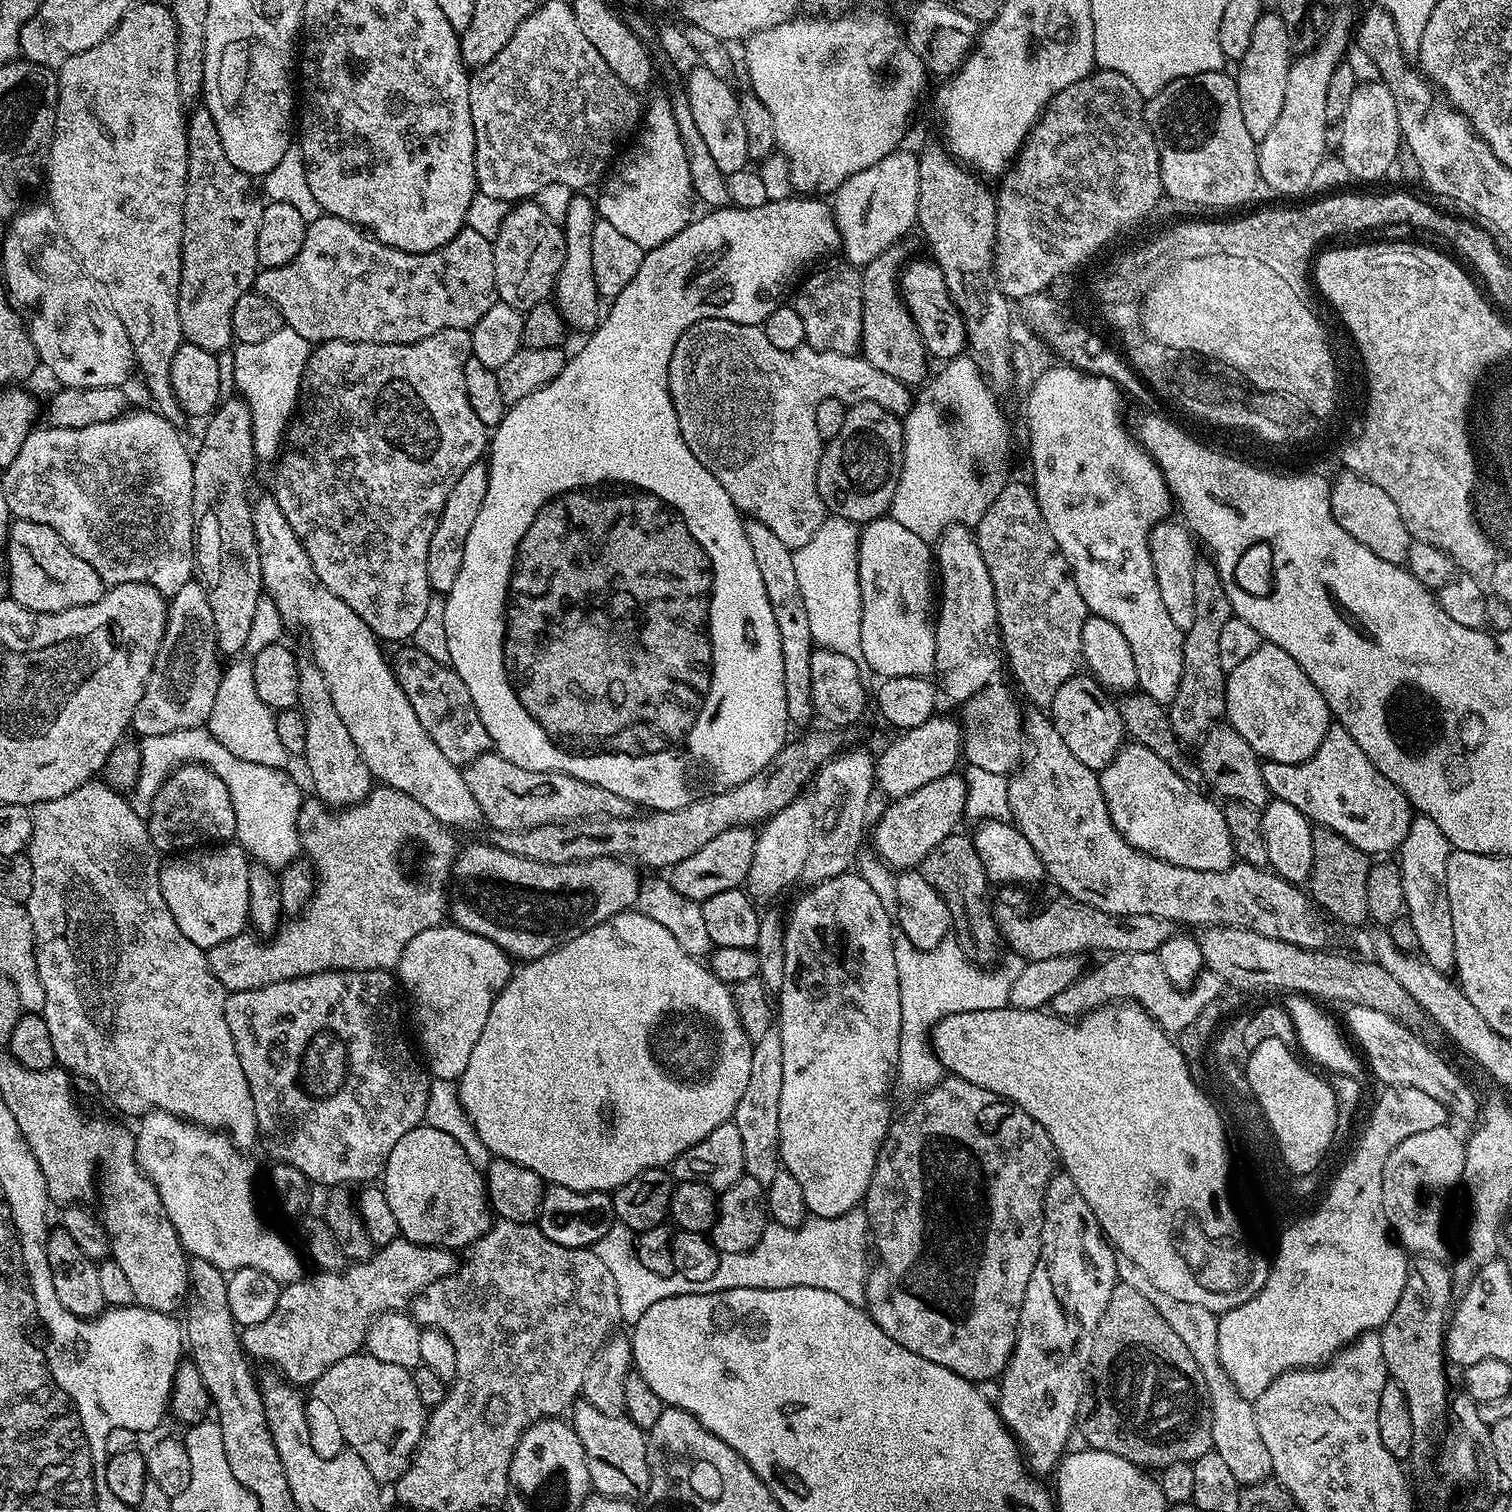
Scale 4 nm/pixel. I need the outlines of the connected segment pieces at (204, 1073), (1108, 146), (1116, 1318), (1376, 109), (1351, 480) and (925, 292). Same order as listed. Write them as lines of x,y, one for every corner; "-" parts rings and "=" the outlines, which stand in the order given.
93,778
78,786
78,790
70,790
70,794
62,794
62,798
50,798
50,802
42,802
31,809
32,837
26,855
30,862
30,870
34,870
34,886
30,890
26,907
36,939
38,978
42,978
42,990
46,990
46,1006
42,1015
54,1042
56,1063
77,1077
80,1075
93,1080
97,1090
118,1111
125,1112
128,1116
139,1118
145,1112
153,1110
169,1112
184,1120
190,1120
201,1128
219,1130
232,1139
237,1148
248,1150
248,1147
258,1140
254,1098
250,1098
250,1086
246,1082
246,1074
242,1074
242,1062
238,1062
234,1038
230,1038
230,1026
226,1026
224,987
210,970
207,951
194,946
194,942
190,942
190,938
186,938
186,934
178,930
178,922
174,922
174,914
170,914
166,898
162,898
161,853
156,851
150,838
145,817
139,816
135,812
137,809
131,803
128,805
120,796
123,795
111,784
103,779
=
1101,68
1093,70
1082,77
1078,82
1066,86
1050,103
1048,103
1039,120
1024,139
1024,147
1020,149
1020,155
1004,173
999,181
1001,192
996,196
996,247
994,249
994,267
996,278
1005,289
1010,290
1011,295
1023,298
1028,295
1038,294
1059,281
1061,278
1071,277
1071,272
1079,270
1083,264
1088,264
1111,240
1119,238
1123,232
1128,232
1139,220
1144,220
1156,208
1160,196
1165,195
1164,184
1160,180
1160,159
1158,158
1158,146
1150,134
1150,130
1144,121
1145,97
1138,94
1134,82
1126,78
1126,74
1118,74
1114,70
=
1117,1283
1092,1339
1090,1375
1085,1379
1076,1411
1078,1436
1085,1440
1088,1448
1126,1458
1126,1462
1138,1464
1145,1470
1159,1470
1174,1462
1191,1464
1212,1451
1209,1419
1204,1376
1198,1370
1194,1354
1186,1350
1186,1342
1174,1334
1166,1318
1162,1318
1134,1286
=
1357,83
1354,94
1350,94
1350,106
1346,106
1344,119
1339,121
1340,128
1340,160
1344,168
1352,176
1360,180
1380,180
1392,168
1396,155
1402,152
1402,137
1400,135
1400,119
1398,118
1398,106
1394,94
1388,88
1387,83
1376,84
=
1344,474
1337,480
1331,481
1332,497
1330,506
1338,526
1350,534
1350,538
1358,538
1366,550
1374,550
1378,558
1382,558
1391,564
1403,565
1408,559
1408,548
1414,541
1406,530
1406,522
1402,522
1402,514
1398,514
1398,506
1382,490
1382,486
1374,486
1374,482
1355,474
=
928,258
909,259
900,273
898,283
900,295
904,297
904,304
914,318
914,326
918,326
918,334
929,357
933,361
943,362
961,355
968,348
968,331
962,314
952,301
952,295
940,267

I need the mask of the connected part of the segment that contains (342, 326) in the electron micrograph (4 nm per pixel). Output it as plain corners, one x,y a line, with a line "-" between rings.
321,214
317,220
308,224
306,238
302,242
302,250
298,250
298,254
294,254
294,258
290,262
286,262
286,266
260,268
257,271
254,288
255,291
262,293
266,298
270,298
270,302
274,302
274,306
278,306
287,327
293,328
295,332
302,334
302,338
306,338
310,342
345,340
359,344
413,344
419,340
430,338
447,328
470,330
478,322
478,318
482,318
482,314
486,314
486,310
490,310
490,306
494,306
498,302
496,283
494,282
492,240
482,237
481,234
478,234
478,230
465,226
454,239
446,242
446,246
442,246
433,252
403,252
397,248
390,248
386,244
381,244
379,240
365,234
357,225
348,220
327,214

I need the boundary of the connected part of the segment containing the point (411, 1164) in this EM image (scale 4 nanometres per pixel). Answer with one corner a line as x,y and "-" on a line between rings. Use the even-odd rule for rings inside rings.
427,1122
410,1130
410,1134
402,1134
394,1150
390,1150
390,1158
384,1164
382,1173
382,1187
386,1202
390,1202
390,1210
398,1222
400,1236
415,1244
464,1250
482,1238
482,1234
486,1234
486,1230
494,1223
494,1213
488,1202
488,1189
481,1169
472,1165
466,1150
462,1150
455,1138
430,1127

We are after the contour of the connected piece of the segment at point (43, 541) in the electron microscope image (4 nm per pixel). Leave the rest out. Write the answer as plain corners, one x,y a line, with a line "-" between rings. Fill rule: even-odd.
13,519
8,536
8,591
11,599
24,608
35,612
61,612
67,608
77,608
98,602
106,591
102,578
98,578
98,570
90,566
90,562
82,562
50,530
50,526
42,526
42,522

